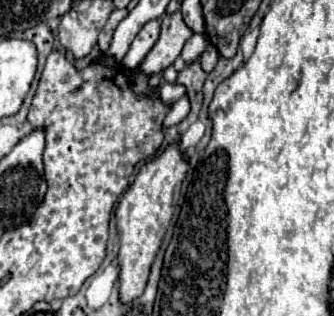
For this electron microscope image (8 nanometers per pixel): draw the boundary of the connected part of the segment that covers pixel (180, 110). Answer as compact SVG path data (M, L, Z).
M182 97L182 99L178 99L172 107L170 107L170 111L168 111L168 115L166 115L166 119L164 119L164 129L166 127L172 127L172 125L178 125L186 115L188 115L188 111L190 111L190 103L188 103L188 97Z

